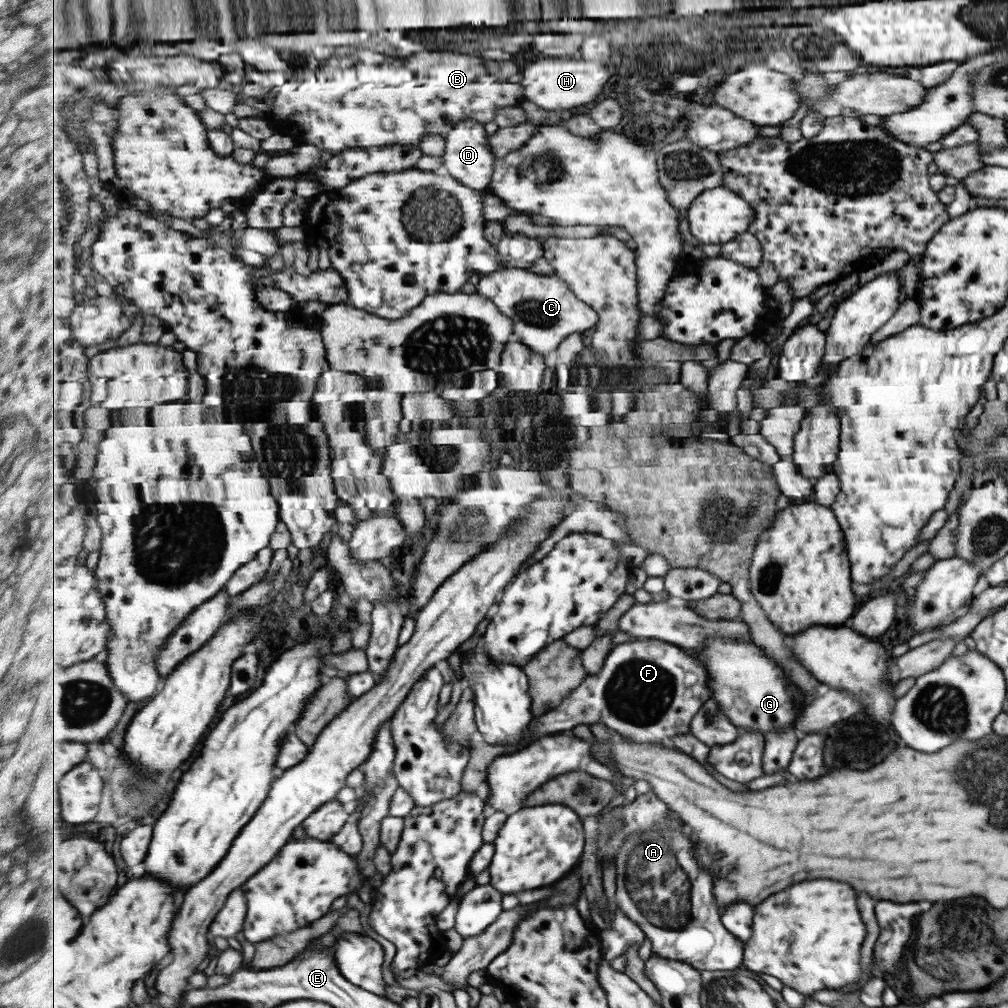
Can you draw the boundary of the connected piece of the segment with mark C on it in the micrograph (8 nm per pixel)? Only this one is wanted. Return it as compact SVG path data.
M507 268L503 271L499 270L492 274L480 276L478 286L479 294L493 300L503 314L515 321L515 339L542 355L557 350L557 346L565 338L569 338L571 334L575 334L575 332L583 334L599 322L598 312L583 302L582 299L577 298L567 282L559 278L555 272L551 276L543 276L530 273L525 269Z

